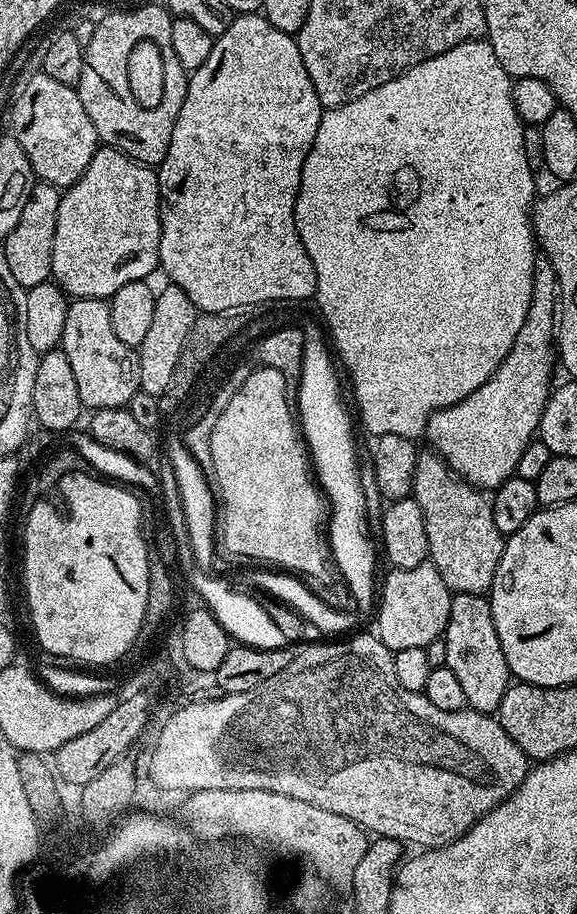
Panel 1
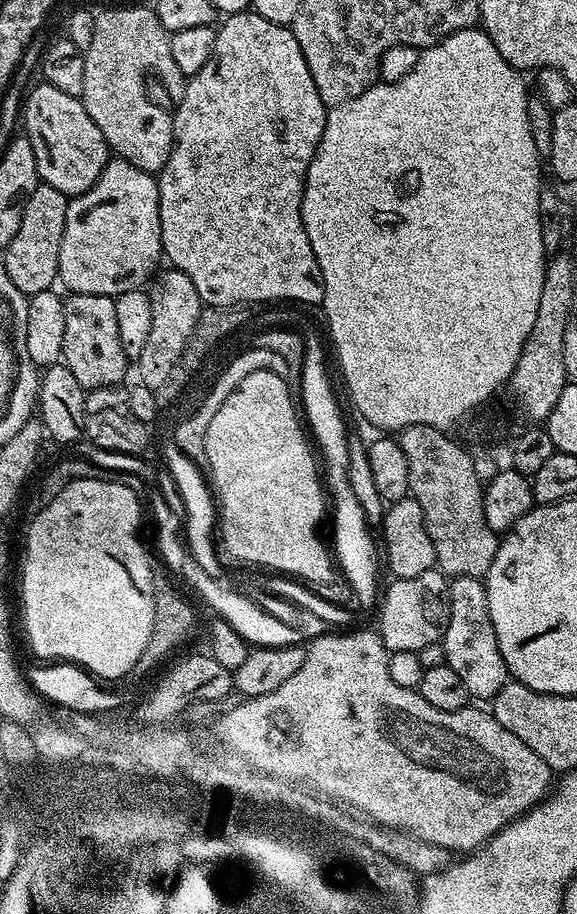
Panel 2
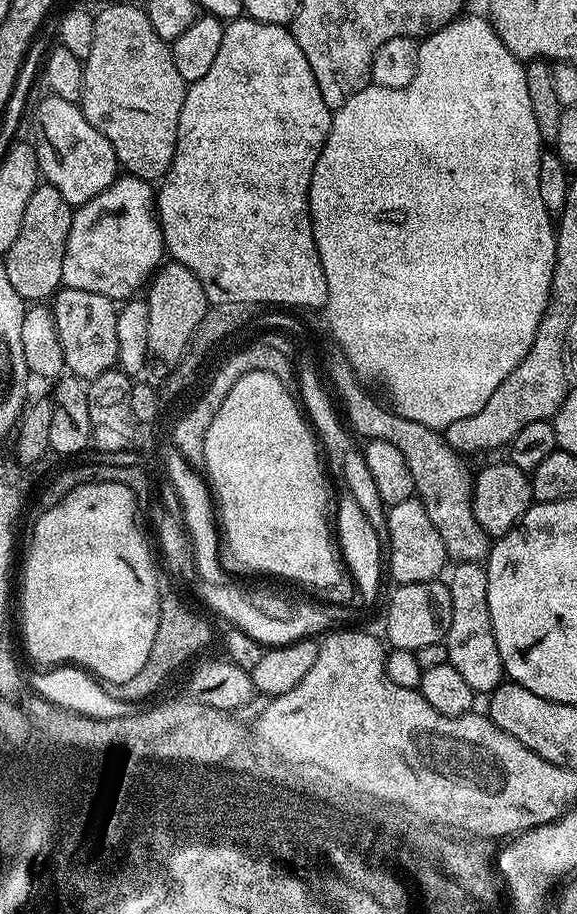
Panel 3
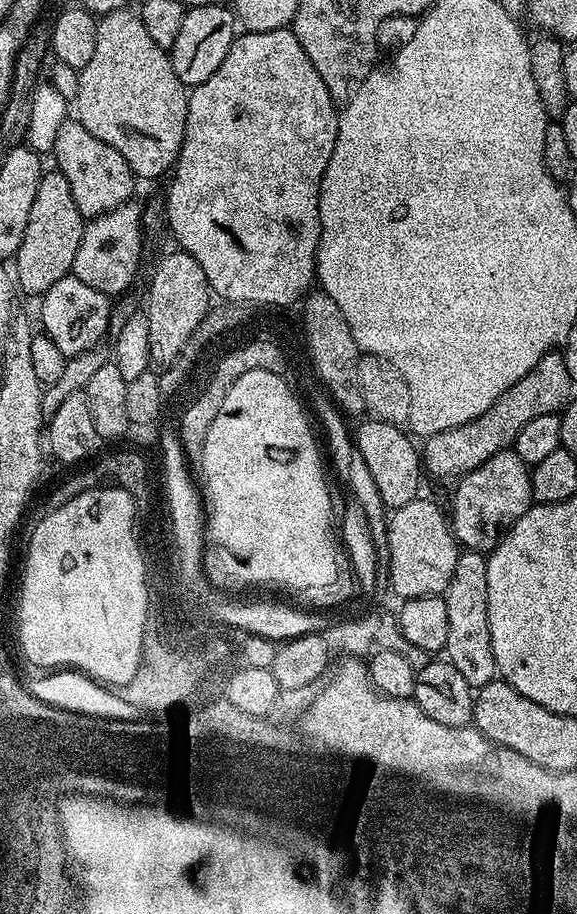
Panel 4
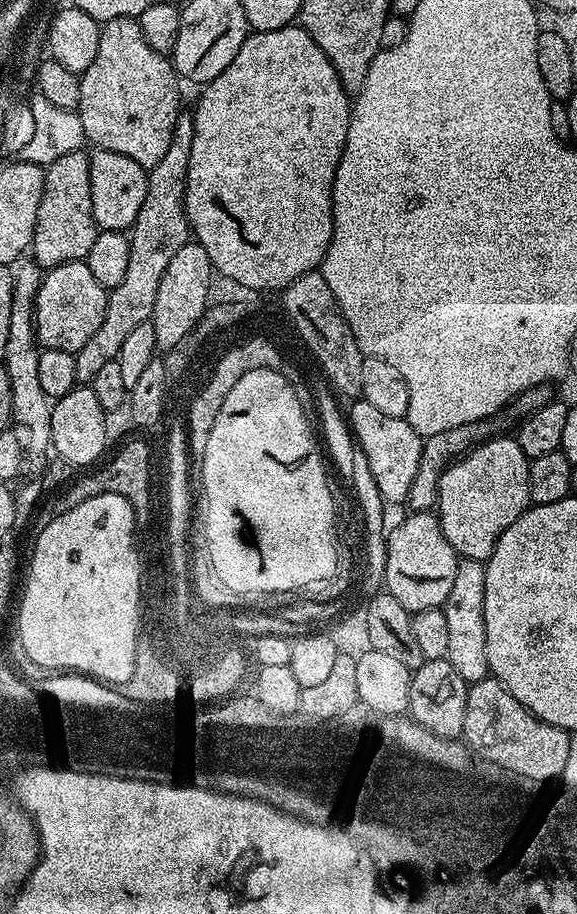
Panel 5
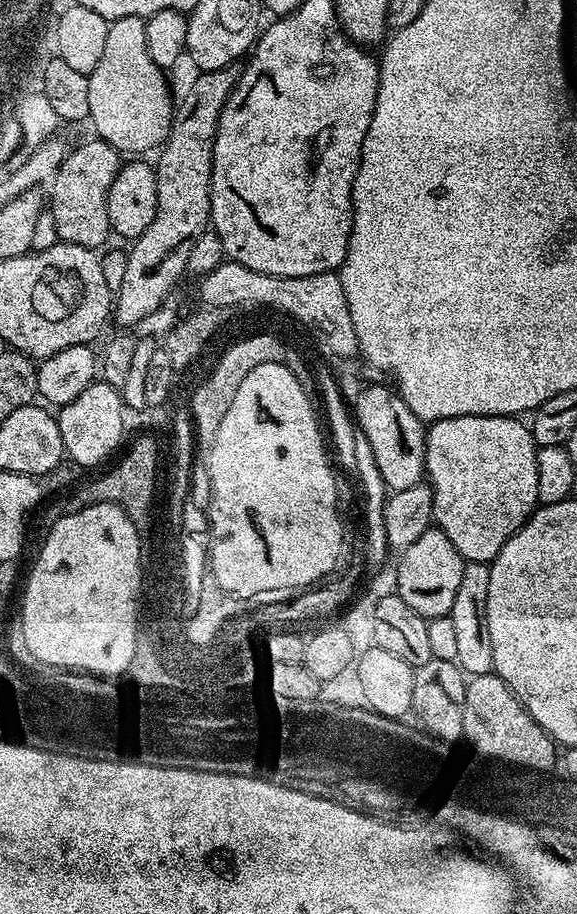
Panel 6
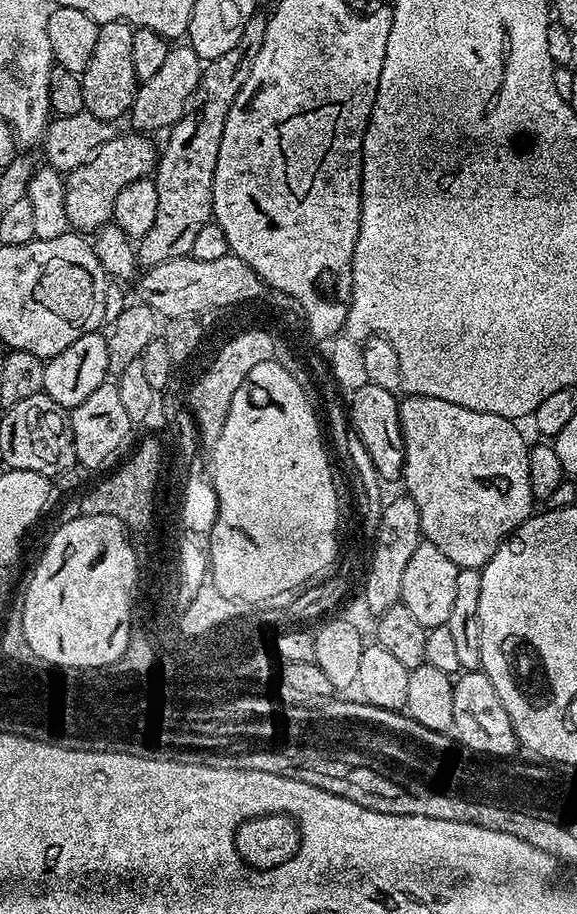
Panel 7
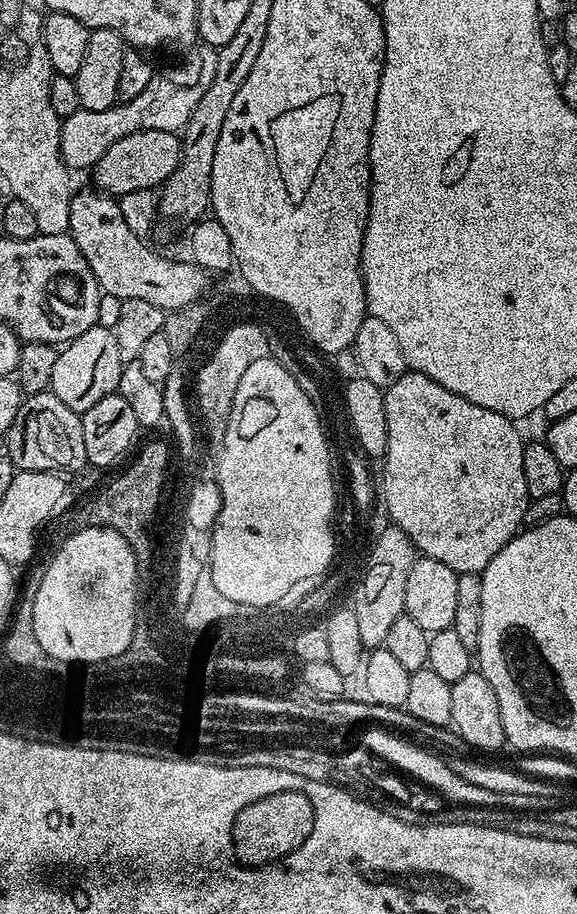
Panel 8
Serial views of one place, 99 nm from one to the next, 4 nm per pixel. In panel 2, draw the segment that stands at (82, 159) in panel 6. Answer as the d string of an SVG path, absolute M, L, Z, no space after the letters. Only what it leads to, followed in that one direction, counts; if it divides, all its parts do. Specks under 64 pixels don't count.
M43 182L37 183L22 210L18 234L14 234L7 248L3 249L2 266L6 270L6 278L18 286L23 296L49 291L57 283L60 275L58 254L62 250L62 234L66 230L68 202L69 197L64 196L62 190L54 190L54 186Z

